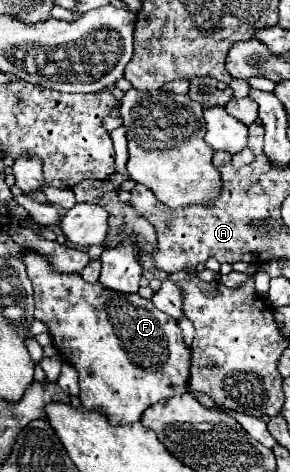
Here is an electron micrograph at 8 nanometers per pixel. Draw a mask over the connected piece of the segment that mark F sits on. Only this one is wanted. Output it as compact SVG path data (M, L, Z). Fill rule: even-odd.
M25 251L23 253L23 263L27 265L27 275L29 279L33 281L33 289L35 289L35 319L43 321L49 325L49 333L53 337L53 345L57 349L57 353L63 357L63 361L69 361L71 365L75 365L75 369L79 371L79 399L81 399L81 405L85 409L99 409L103 413L107 413L109 421L113 425L127 425L127 423L135 423L139 421L141 413L151 407L153 403L159 403L163 399L169 399L173 395L179 395L179 393L187 393L187 377L189 377L189 363L191 363L191 351L189 347L183 343L183 337L181 337L181 329L177 325L177 321L165 313L161 313L149 299L143 299L139 297L137 293L133 295L123 295L123 293L109 293L109 289L101 289L101 285L93 283L89 285L87 281L81 281L81 275L73 273L73 275L59 275L59 273L53 273L49 269L49 261L45 261L43 255L35 253L35 251Z

